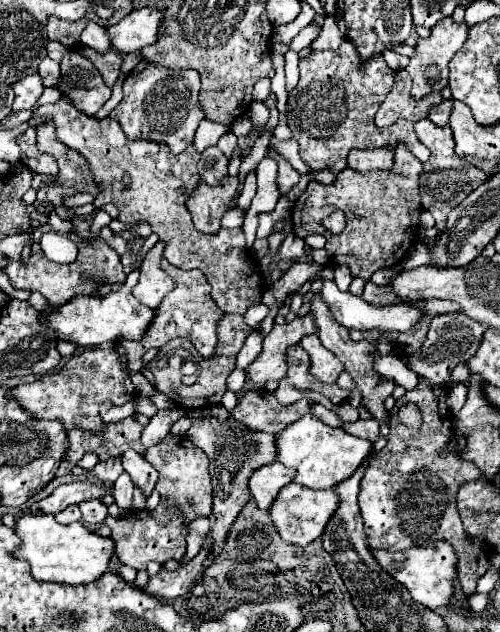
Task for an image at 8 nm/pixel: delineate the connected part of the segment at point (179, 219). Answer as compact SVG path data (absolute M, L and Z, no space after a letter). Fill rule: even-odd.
M65 97L51 105L37 105L33 117L51 119L57 139L87 159L99 187L99 195L95 197L97 209L113 203L119 209L119 221L147 221L153 233L165 243L163 256L171 265L181 269L201 269L205 273L213 287L213 301L221 311L243 315L249 305L257 303L257 297L263 293L263 281L259 265L245 253L242 228L241 237L240 228L221 229L217 234L201 233L193 227L191 215L185 209L187 195L201 179L197 173L199 151L193 145L183 153L173 155L161 143L129 141L113 117L97 119L79 113Z

